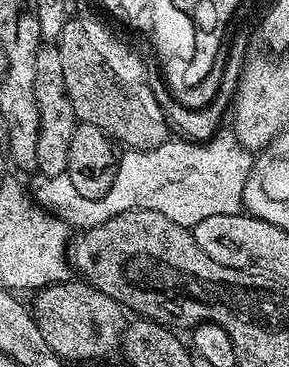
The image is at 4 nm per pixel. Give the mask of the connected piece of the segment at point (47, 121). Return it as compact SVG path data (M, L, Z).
M45 43L35 55L35 99L39 107L39 133L35 147L35 169L41 177L63 175L68 167L68 152L72 136L79 124L71 99L63 83L63 59L59 59L56 44Z

